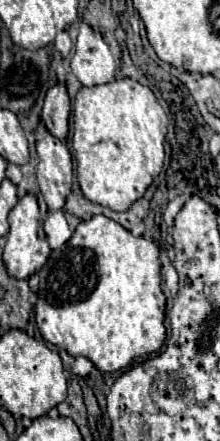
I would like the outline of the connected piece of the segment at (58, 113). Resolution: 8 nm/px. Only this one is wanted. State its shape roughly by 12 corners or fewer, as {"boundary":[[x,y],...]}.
{"boundary":[[55,84],[45,96],[41,120],[51,136],[67,138],[71,104]]}

